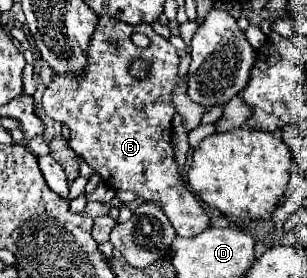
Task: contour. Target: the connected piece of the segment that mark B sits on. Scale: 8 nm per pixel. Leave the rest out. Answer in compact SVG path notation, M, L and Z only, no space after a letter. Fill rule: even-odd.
M100 16L88 46L88 74L84 78L54 76L42 96L42 106L52 120L58 120L70 126L68 144L78 156L84 158L84 162L90 168L94 168L94 172L100 174L104 184L108 184L114 190L130 190L144 202L162 204L162 210L172 222L178 236L196 236L204 228L208 228L208 212L178 176L178 164L174 160L174 148L172 148L172 118L176 110L172 108L170 92L172 92L172 86L176 84L178 62L180 58L176 48L168 44L166 38L158 36L150 24L130 26L116 18ZM134 32L146 34L150 38L150 46L146 48L134 46L130 40ZM134 60L144 60L150 64L148 78L140 80L130 74L130 66Z

